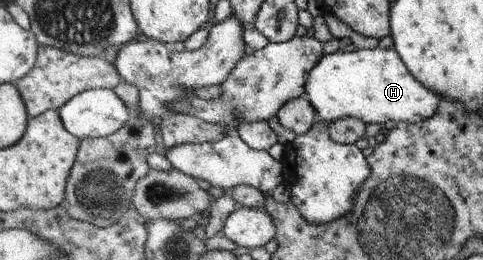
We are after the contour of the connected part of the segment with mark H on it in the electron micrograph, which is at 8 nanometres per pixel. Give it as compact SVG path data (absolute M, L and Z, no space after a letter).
M380 47L358 49L352 52L339 49L331 54L323 54L318 64L308 73L305 91L308 93L309 101L315 108L315 112L318 112L329 124L348 117L354 117L370 124L384 124L388 120L398 123L421 123L424 119L436 114L439 100L442 99L415 78L395 50Z

